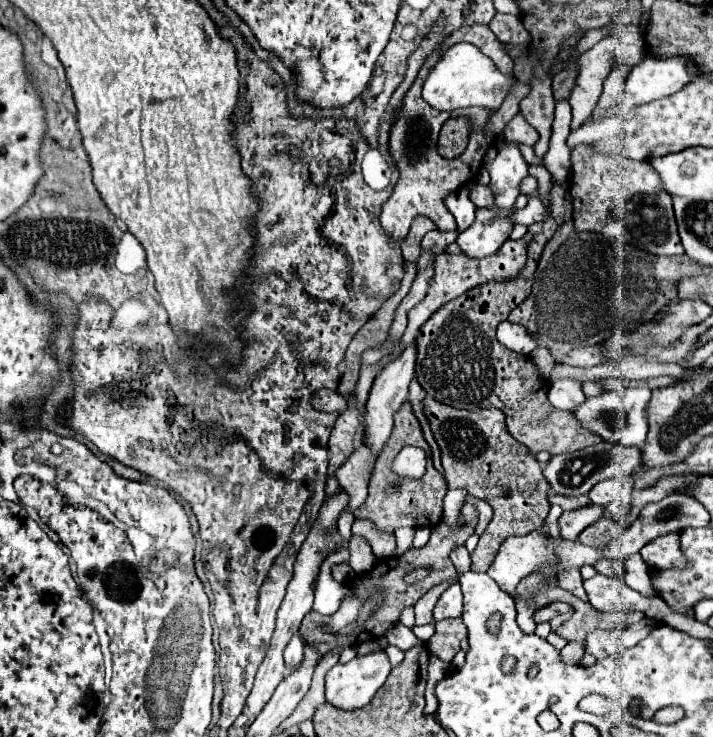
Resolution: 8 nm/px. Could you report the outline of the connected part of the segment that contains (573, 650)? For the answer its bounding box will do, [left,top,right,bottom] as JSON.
[561,642,585,664]

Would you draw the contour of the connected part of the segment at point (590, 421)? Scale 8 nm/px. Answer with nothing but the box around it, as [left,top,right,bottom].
[575,388,651,446]

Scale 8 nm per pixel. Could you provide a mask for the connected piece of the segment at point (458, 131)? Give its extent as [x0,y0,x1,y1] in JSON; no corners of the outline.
[437,116,471,158]

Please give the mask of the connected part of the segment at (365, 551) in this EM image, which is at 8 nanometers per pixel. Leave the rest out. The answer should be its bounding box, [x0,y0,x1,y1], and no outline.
[349,536,375,574]

